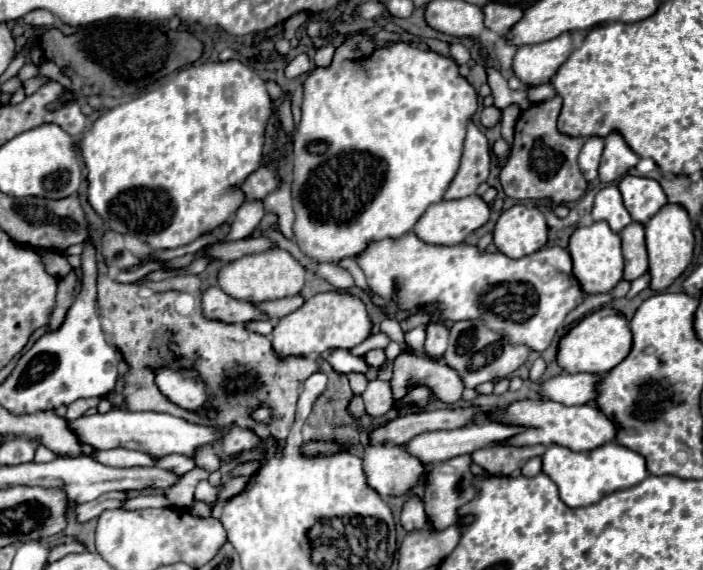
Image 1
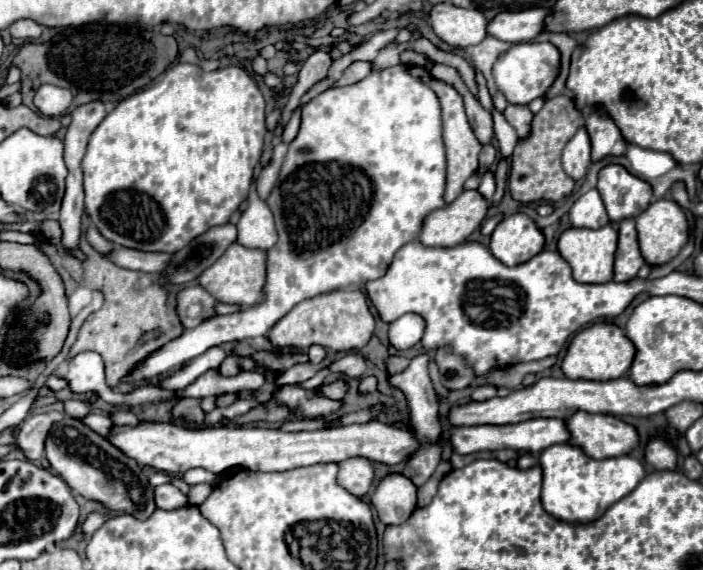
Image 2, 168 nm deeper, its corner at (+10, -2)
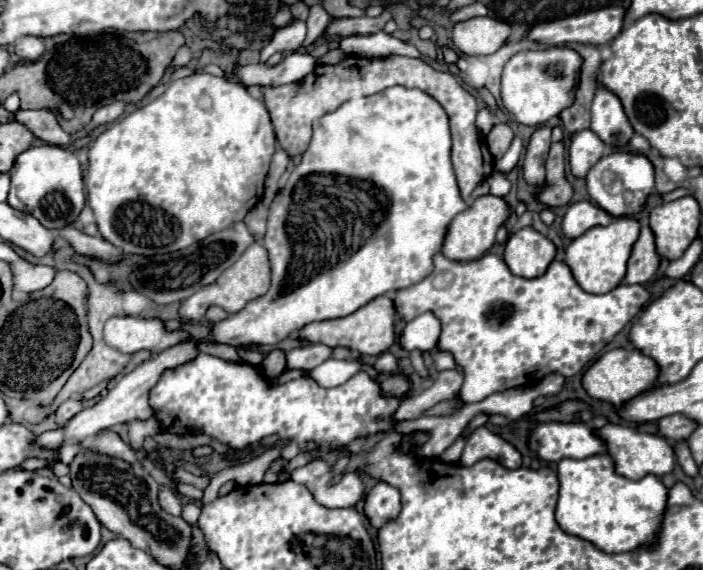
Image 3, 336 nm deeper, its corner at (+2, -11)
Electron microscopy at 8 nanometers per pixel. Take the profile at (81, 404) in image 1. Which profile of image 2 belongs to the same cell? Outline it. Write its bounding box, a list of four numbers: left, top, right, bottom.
[16,411,66,461]

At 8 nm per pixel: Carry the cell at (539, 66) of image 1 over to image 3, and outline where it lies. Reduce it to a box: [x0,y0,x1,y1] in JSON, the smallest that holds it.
[502,46,582,126]

